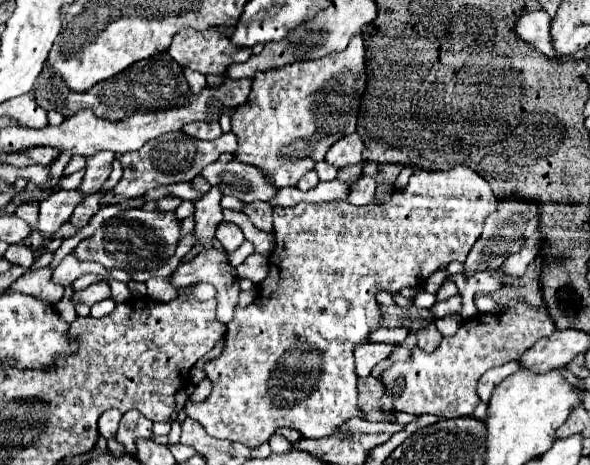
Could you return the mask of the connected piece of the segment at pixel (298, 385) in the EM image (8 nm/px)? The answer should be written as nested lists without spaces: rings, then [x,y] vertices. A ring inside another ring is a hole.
[[[453,167],[449,171],[427,171],[419,169],[411,175],[409,185],[405,189],[395,189],[391,193],[391,199],[387,203],[369,203],[363,207],[351,205],[349,201],[331,201],[331,203],[297,203],[293,207],[273,207],[273,225],[275,225],[275,249],[269,255],[269,275],[257,285],[257,299],[247,305],[247,307],[237,307],[235,309],[235,319],[227,325],[227,337],[225,337],[225,347],[219,357],[215,357],[211,363],[207,363],[205,371],[207,377],[213,381],[213,391],[211,395],[201,401],[201,403],[185,403],[187,417],[197,419],[205,431],[211,437],[217,439],[227,439],[227,441],[239,441],[251,449],[261,447],[263,443],[269,441],[269,437],[275,433],[279,427],[293,427],[297,429],[303,437],[319,439],[319,437],[329,437],[333,435],[335,427],[347,421],[349,417],[363,417],[359,407],[357,407],[357,373],[353,367],[353,351],[359,347],[359,343],[367,343],[369,335],[383,325],[383,315],[381,315],[381,305],[377,301],[377,293],[399,293],[403,287],[413,287],[425,283],[429,275],[433,275],[437,269],[447,267],[451,261],[461,261],[465,263],[467,253],[471,251],[473,243],[479,239],[483,231],[485,219],[497,209],[495,195],[489,187],[487,181],[481,179],[475,171],[469,167]]]

